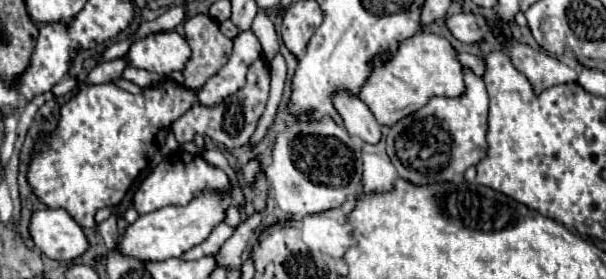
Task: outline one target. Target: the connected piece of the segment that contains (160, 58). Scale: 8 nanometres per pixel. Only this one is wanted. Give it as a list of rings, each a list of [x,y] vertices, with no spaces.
[[[161,31],[139,43],[133,43],[127,59],[133,67],[155,71],[167,77],[173,71],[185,69],[191,59],[191,47],[177,31]]]

